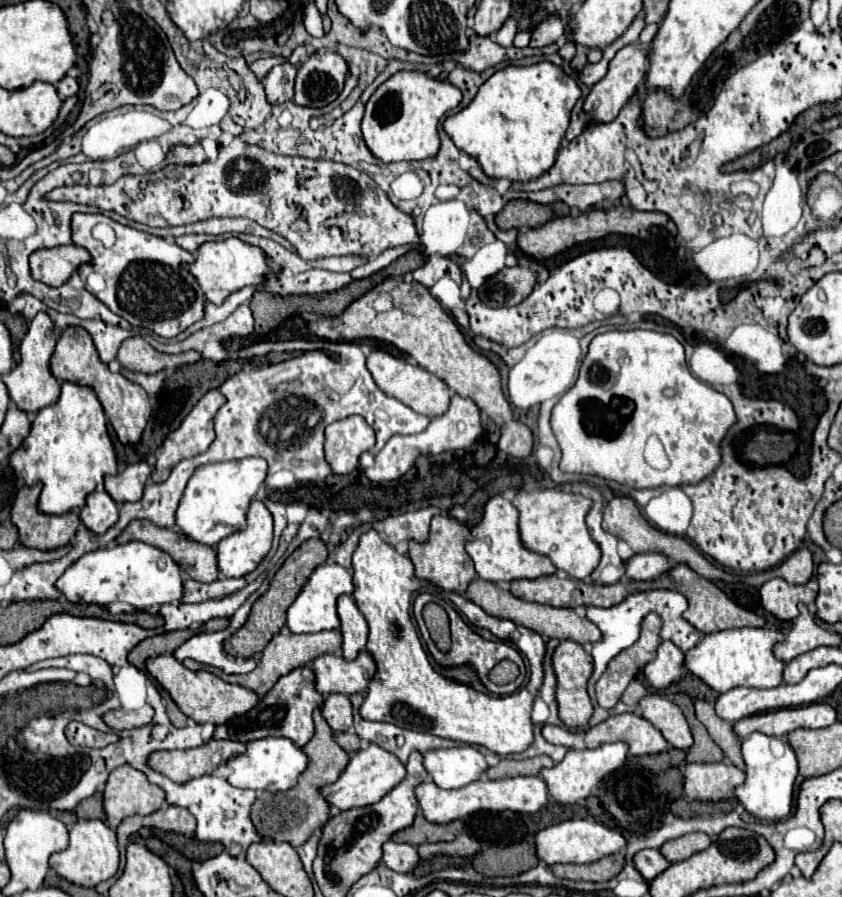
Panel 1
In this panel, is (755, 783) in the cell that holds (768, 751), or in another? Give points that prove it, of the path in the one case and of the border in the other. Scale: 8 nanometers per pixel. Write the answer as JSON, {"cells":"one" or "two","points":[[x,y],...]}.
{"cells":"one","points":[[762,767]]}

